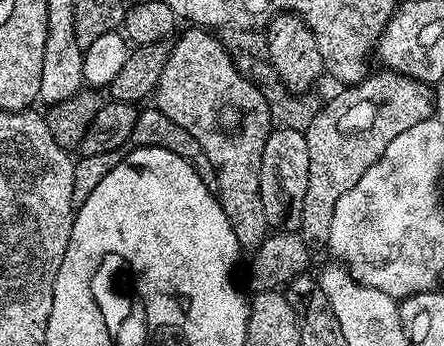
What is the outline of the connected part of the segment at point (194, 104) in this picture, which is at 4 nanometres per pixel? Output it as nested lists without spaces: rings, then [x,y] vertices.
[[[193,26],[182,35],[171,44],[166,69],[162,69],[162,77],[158,77],[154,92],[156,107],[165,115],[168,123],[182,125],[182,129],[186,129],[186,133],[190,133],[190,137],[202,145],[202,153],[210,157],[210,165],[214,165],[218,177],[218,185],[214,190],[226,213],[226,221],[230,221],[230,229],[234,229],[234,237],[238,237],[241,249],[251,253],[270,234],[266,209],[262,209],[260,188],[262,149],[266,149],[266,137],[273,126],[270,104],[261,88],[255,87],[249,79],[242,77],[242,73],[236,71],[234,61],[230,61],[230,53],[226,53],[219,34]]]

